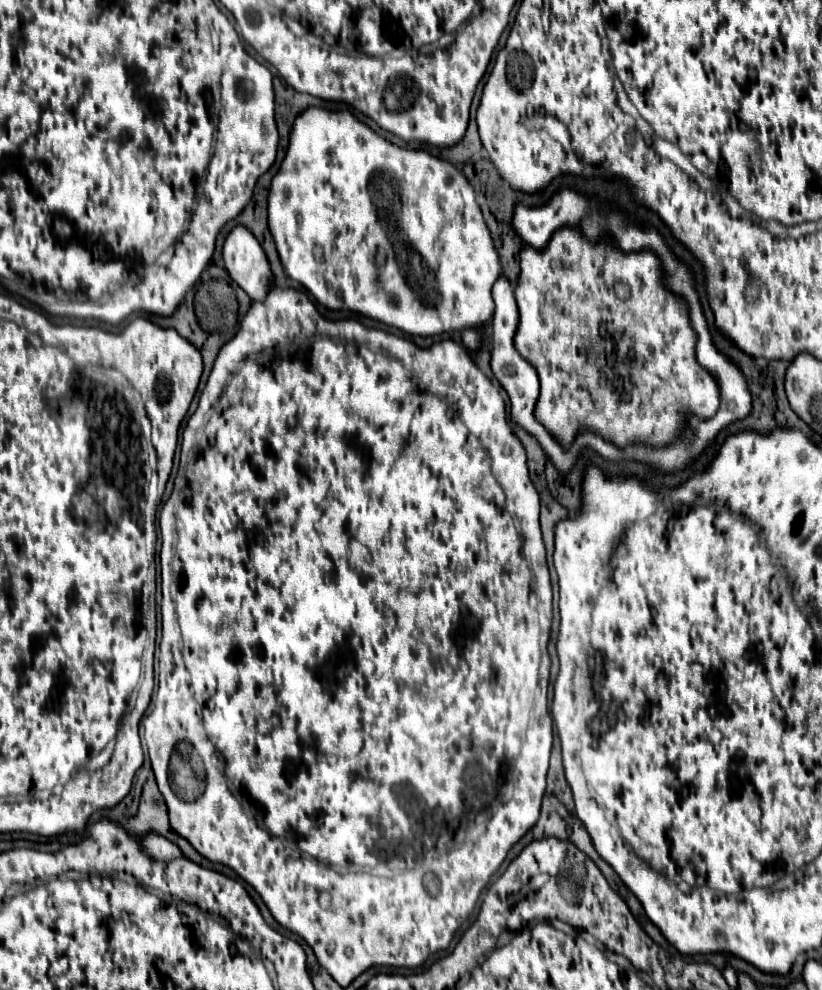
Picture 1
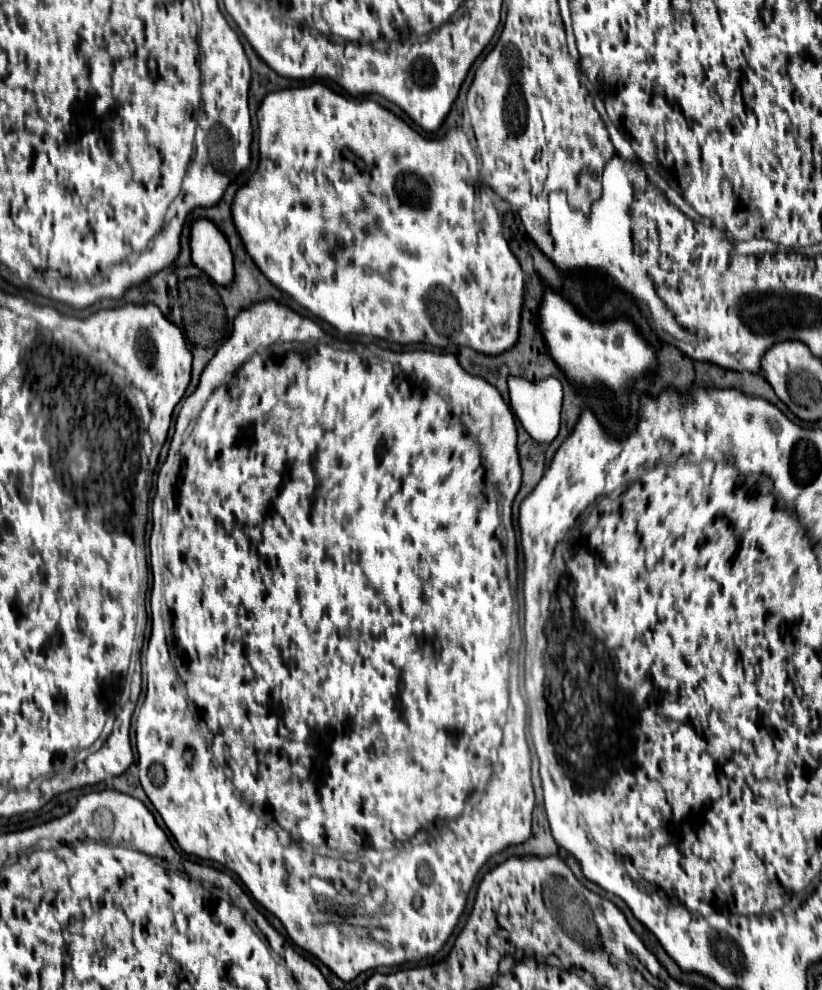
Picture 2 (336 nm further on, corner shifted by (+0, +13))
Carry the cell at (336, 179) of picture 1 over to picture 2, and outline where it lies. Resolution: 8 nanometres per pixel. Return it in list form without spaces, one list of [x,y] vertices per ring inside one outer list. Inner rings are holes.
[[[322,83],[270,93],[258,109],[258,129],[260,129],[260,165],[256,177],[250,177],[250,181],[236,193],[236,199],[232,203],[232,217],[246,245],[246,251],[260,267],[260,271],[278,289],[288,293],[294,301],[312,311],[316,317],[328,321],[344,335],[372,335],[404,345],[432,343],[446,347],[454,343],[458,347],[472,347],[474,351],[486,355],[496,355],[512,347],[512,343],[516,343],[524,297],[524,273],[520,269],[518,259],[512,255],[508,247],[502,221],[494,205],[482,189],[474,149],[470,147],[468,137],[462,131],[450,131],[442,139],[424,139],[410,125],[406,125],[402,119],[398,119],[394,113],[380,107],[378,103],[370,99],[364,101],[346,99]],[[316,237],[318,245],[322,247],[322,265],[318,263],[318,259],[314,259],[314,255],[308,255],[308,245],[312,245]]]

